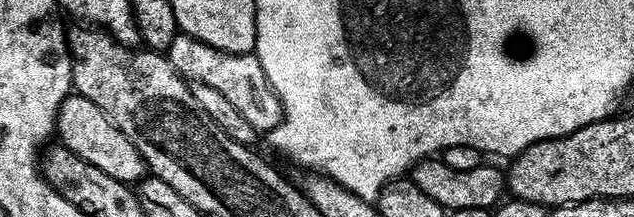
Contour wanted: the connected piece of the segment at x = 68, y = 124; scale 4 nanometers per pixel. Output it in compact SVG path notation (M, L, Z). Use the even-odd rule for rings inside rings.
M76 94L66 95L65 101L59 104L55 136L67 150L79 154L83 162L99 166L103 174L111 174L111 178L121 180L127 185L140 181L146 175L145 159L139 154L139 150L135 150L131 138L127 138L123 130L116 128L107 114L103 114L103 110L95 106L95 102L87 102L87 98Z

